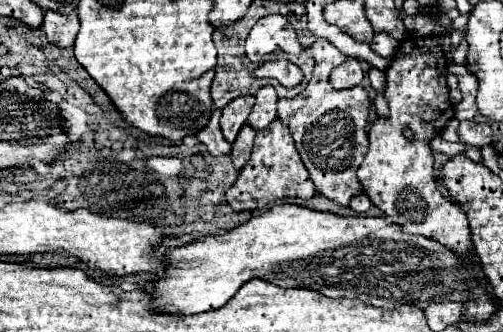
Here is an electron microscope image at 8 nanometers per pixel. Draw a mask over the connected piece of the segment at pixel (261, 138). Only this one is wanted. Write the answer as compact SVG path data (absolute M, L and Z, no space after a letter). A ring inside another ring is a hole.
M275 119L267 129L257 131L251 159L241 169L237 181L227 189L225 201L231 205L233 211L239 213L239 211L255 211L257 201L277 201L285 197L311 199L313 195L315 195L315 185L309 179L309 173L293 145L291 133L279 119Z

